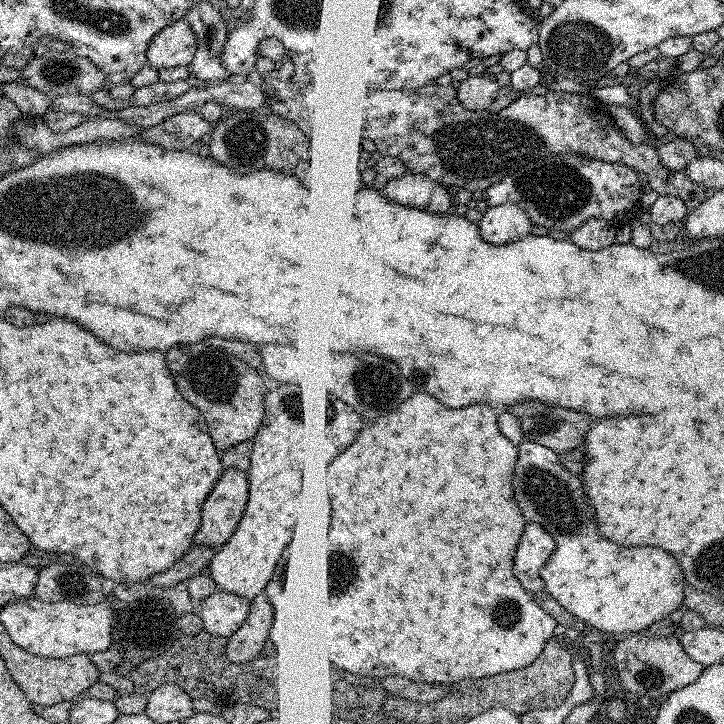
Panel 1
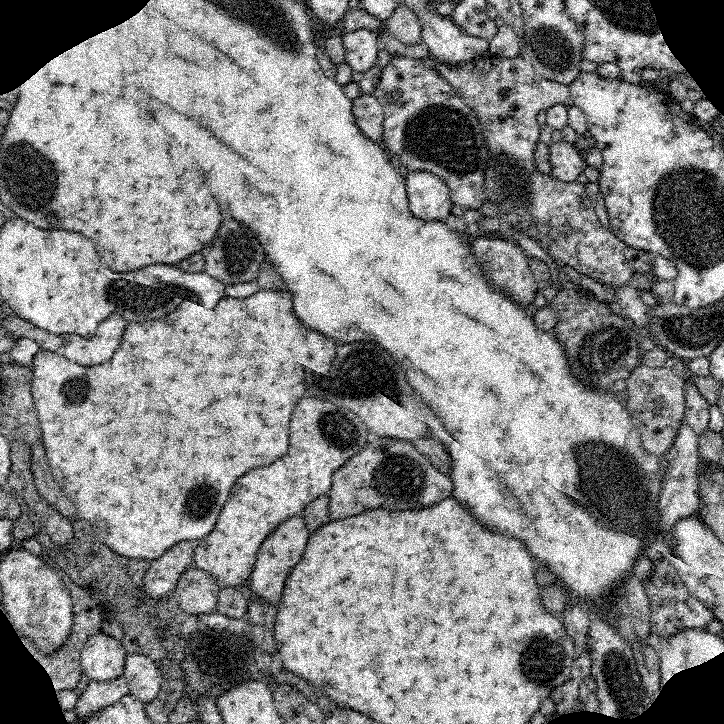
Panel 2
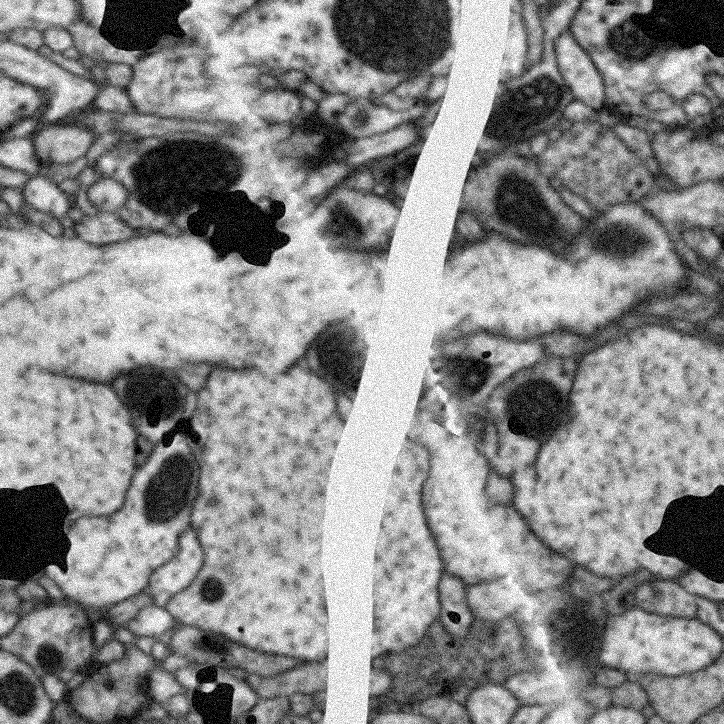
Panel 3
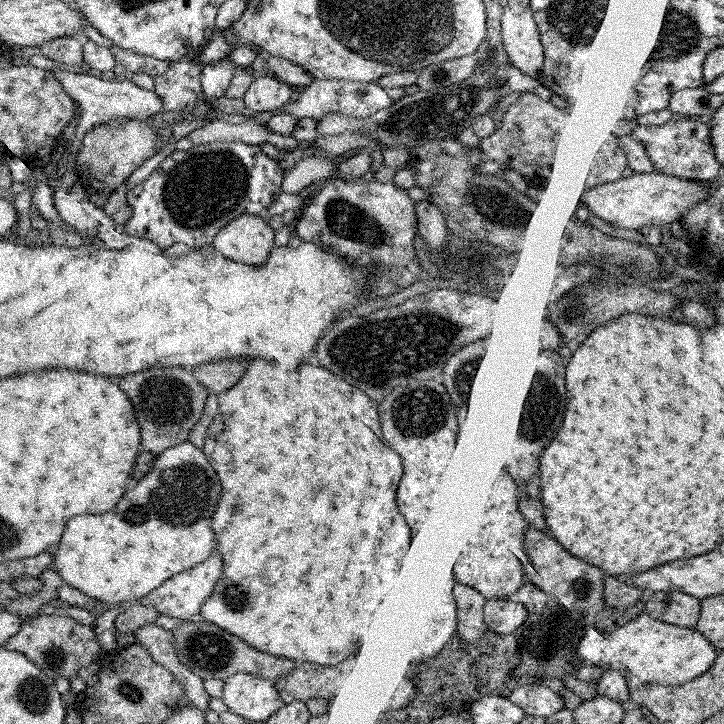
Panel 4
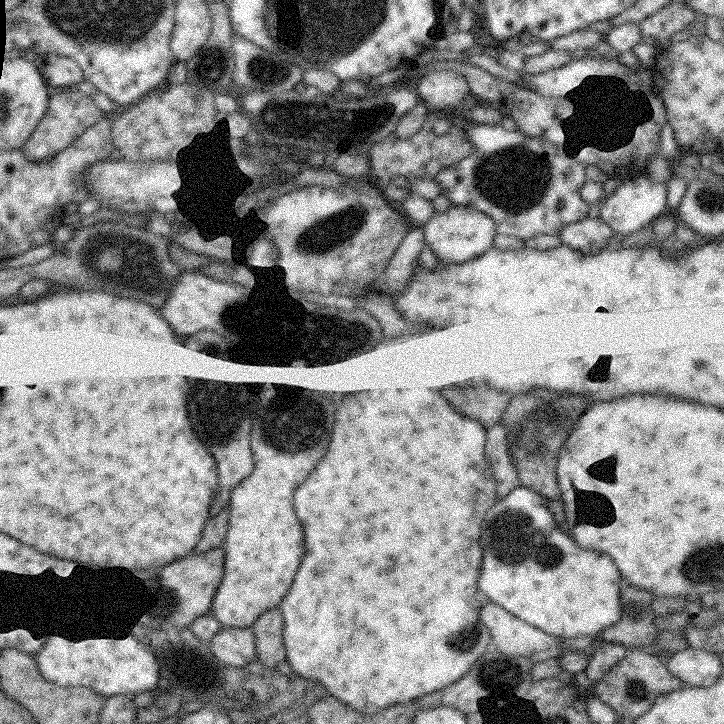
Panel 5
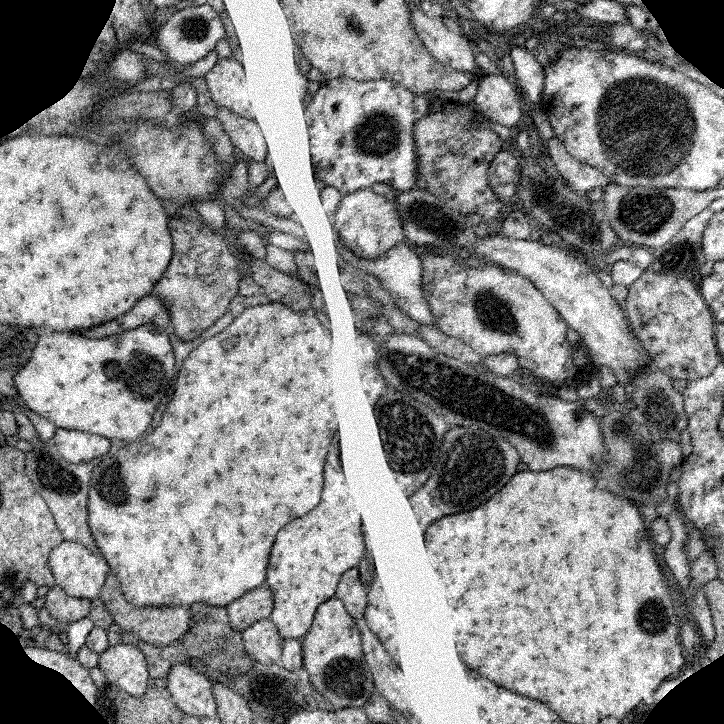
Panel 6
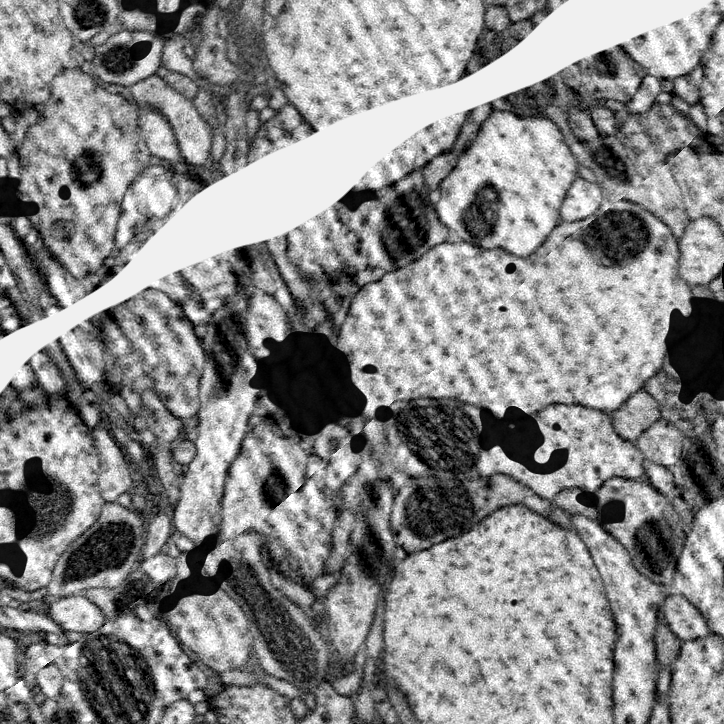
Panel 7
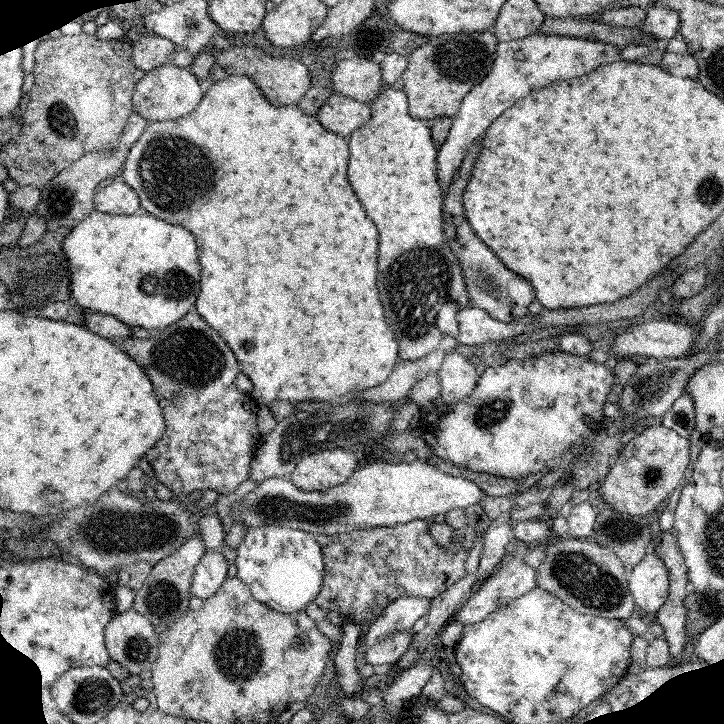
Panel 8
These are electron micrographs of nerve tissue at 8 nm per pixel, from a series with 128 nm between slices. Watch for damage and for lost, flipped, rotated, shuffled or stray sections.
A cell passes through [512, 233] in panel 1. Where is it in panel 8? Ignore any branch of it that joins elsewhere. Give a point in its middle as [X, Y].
[325, 468]

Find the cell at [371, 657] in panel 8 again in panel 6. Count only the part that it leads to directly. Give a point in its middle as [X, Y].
[497, 98]

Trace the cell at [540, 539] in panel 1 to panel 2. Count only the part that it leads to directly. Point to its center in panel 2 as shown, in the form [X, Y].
[100, 346]

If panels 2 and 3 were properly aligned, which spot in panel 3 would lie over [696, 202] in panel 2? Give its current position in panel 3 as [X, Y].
[381, 13]

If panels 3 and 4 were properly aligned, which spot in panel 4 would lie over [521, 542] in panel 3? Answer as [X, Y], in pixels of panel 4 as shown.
[542, 552]

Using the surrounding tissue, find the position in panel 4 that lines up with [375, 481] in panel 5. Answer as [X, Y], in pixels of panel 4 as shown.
[329, 445]

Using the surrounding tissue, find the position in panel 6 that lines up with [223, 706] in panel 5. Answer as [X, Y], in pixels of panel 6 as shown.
[234, 695]

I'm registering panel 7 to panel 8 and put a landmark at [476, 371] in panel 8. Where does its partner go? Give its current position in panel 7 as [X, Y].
[349, 480]

